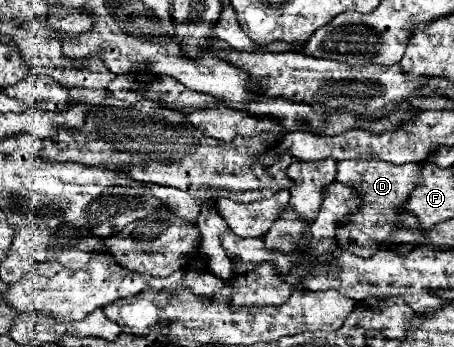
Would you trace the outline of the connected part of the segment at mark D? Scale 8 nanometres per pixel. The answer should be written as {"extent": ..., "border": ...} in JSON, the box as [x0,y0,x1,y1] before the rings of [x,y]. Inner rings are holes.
{"extent":[336,160,420,246],"border":[[[342,160],[336,164],[336,182],[350,186],[354,192],[362,196],[360,208],[344,218],[344,222],[336,228],[336,244],[346,246],[350,244],[380,244],[384,242],[394,228],[396,222],[402,222],[404,228],[420,230],[418,220],[410,214],[396,214],[396,204],[404,204],[408,194],[420,182],[418,164],[380,164],[380,160]]]}

